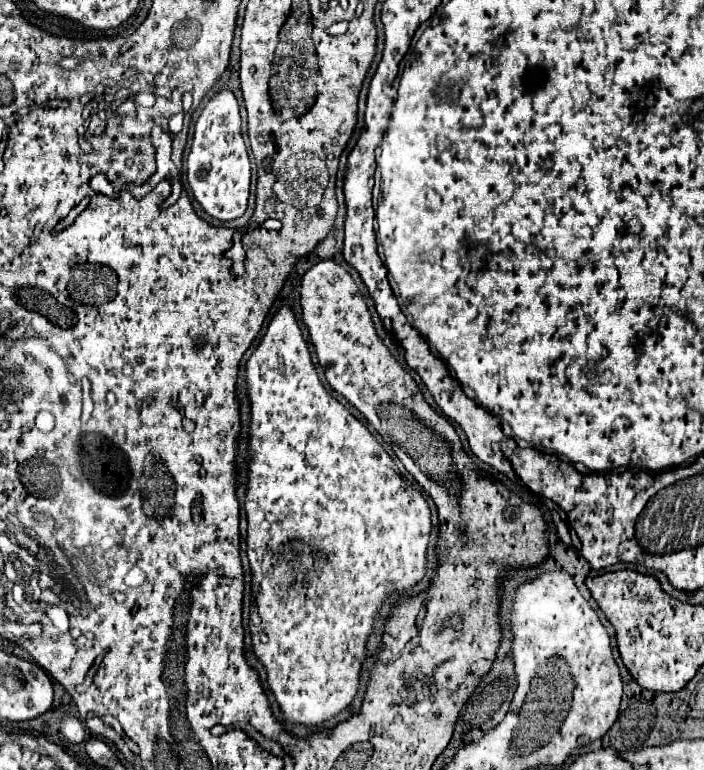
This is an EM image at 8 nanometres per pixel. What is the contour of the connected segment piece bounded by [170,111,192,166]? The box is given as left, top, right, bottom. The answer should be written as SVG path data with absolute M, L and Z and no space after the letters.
M190 111L186 112L184 114L183 129L178 134L170 133L172 139L171 159L172 162L174 162L174 164L178 164L178 166L182 165L183 152L186 146L191 117L192 117L192 113Z

